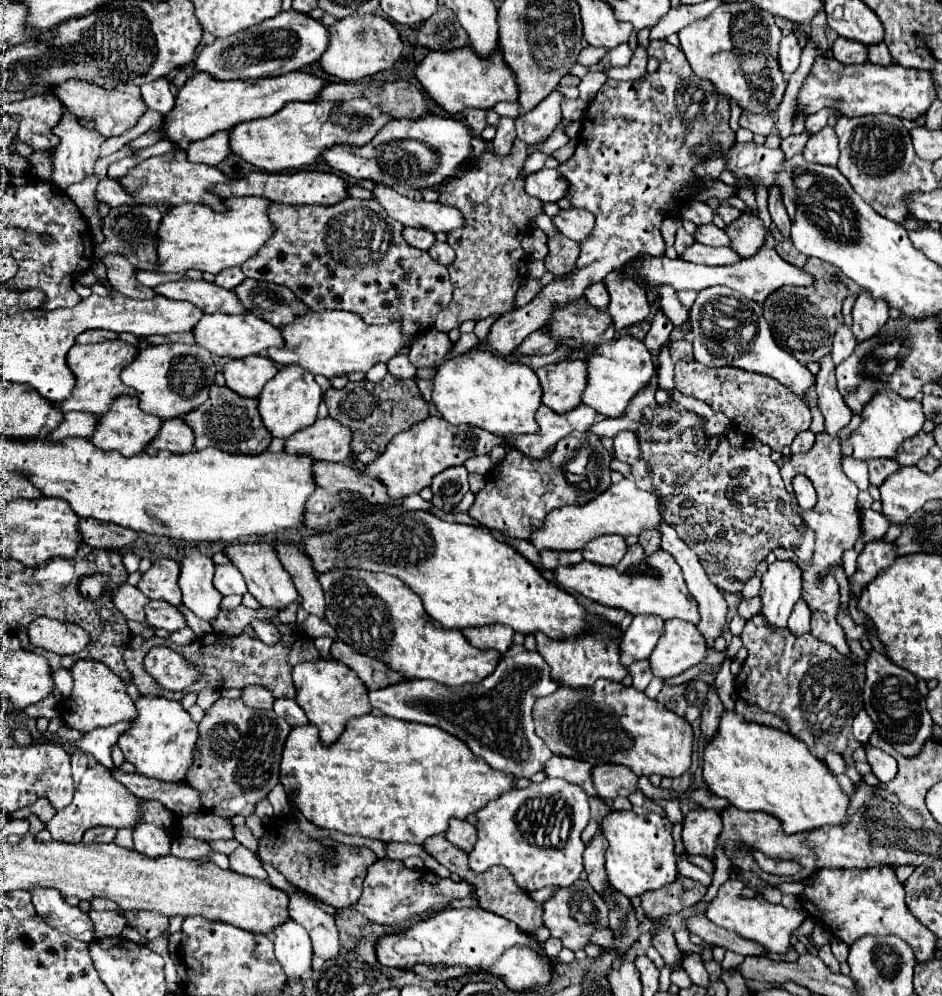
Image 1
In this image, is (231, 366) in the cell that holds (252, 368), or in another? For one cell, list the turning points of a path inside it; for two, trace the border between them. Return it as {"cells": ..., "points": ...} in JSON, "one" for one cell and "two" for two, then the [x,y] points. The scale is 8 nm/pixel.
{"cells":"one","points":[[241,374]]}

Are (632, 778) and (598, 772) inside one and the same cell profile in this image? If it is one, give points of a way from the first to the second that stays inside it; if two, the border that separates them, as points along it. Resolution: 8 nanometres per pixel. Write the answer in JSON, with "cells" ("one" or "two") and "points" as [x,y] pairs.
{"cells":"one","points":[[614,775]]}

